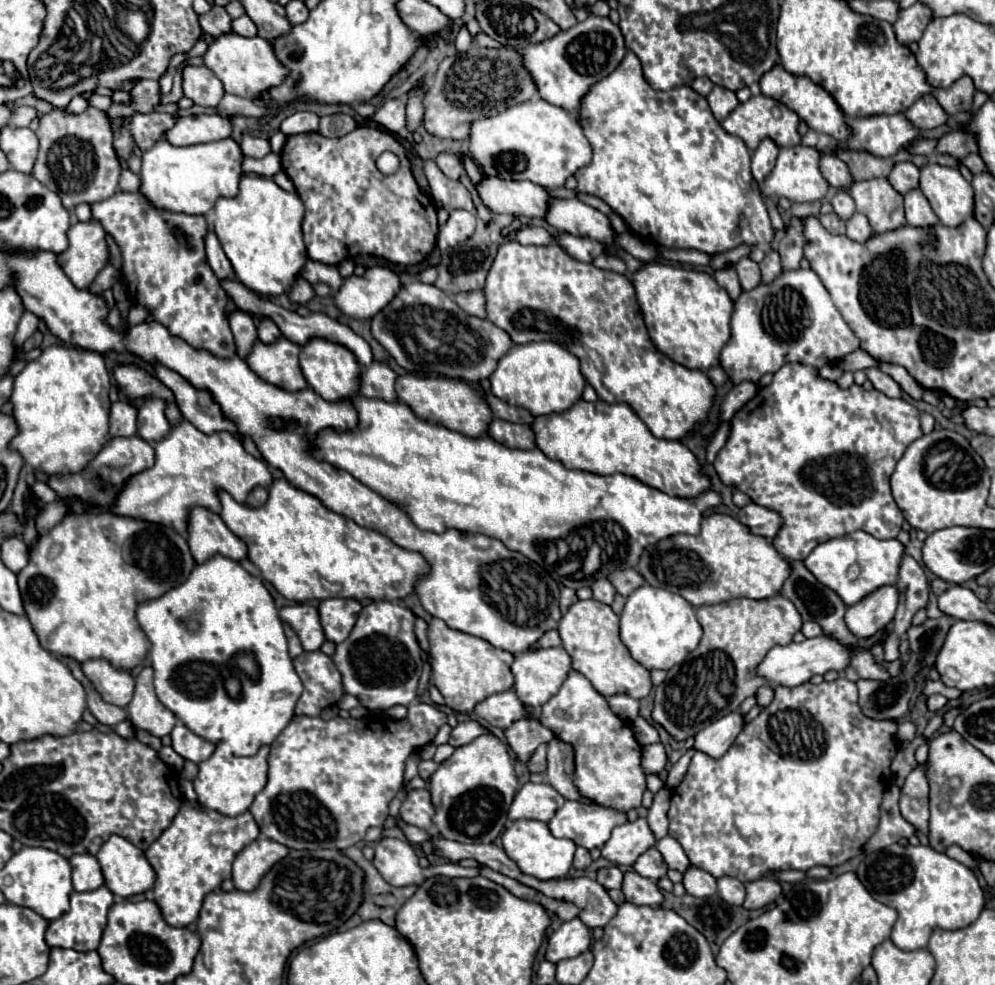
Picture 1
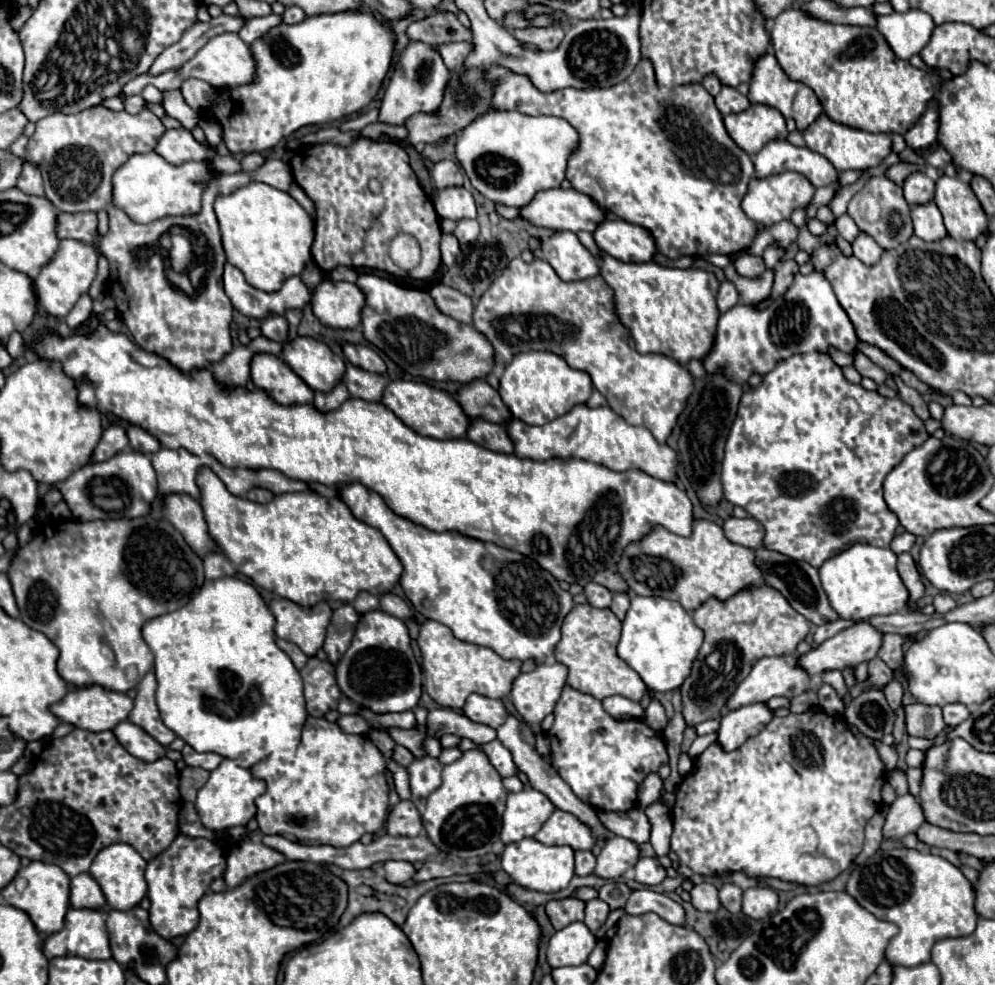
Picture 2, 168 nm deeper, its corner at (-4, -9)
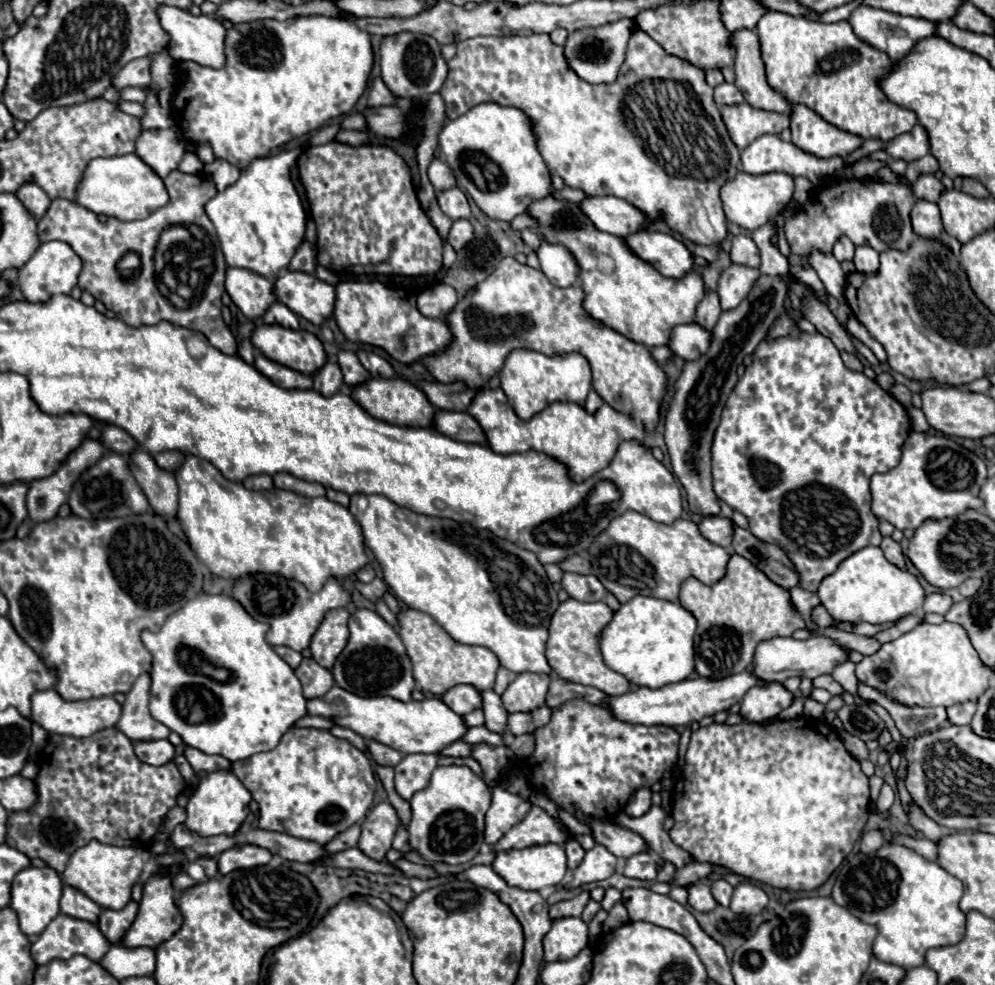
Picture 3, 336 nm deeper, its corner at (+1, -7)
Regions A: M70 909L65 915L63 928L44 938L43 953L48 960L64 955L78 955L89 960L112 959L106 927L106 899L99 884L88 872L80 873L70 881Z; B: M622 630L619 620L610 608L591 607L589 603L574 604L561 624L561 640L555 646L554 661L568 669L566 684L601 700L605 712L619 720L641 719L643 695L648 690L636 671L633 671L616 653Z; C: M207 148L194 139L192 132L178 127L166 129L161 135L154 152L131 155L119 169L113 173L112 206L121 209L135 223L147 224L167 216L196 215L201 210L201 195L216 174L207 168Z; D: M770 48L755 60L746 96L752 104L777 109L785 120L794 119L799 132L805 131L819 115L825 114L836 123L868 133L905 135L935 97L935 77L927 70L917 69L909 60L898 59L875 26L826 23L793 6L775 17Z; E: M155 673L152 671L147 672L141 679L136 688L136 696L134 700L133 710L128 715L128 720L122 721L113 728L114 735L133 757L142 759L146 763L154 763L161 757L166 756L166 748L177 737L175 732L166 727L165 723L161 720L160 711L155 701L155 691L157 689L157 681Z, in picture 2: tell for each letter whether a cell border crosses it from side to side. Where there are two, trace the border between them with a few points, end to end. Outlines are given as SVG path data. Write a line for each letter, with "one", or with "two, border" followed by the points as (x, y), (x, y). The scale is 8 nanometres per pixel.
A: two, border (70, 907), (100, 907), (105, 910)
B: two, border (601, 700), (610, 694), (620, 694), (642, 703)
C: two, border (153, 152), (156, 152), (174, 165), (205, 160)
D: two, border (771, 49), (780, 68), (792, 80), (802, 82), (814, 93), (824, 113)
E: two, border (127, 720), (139, 726), (166, 747)

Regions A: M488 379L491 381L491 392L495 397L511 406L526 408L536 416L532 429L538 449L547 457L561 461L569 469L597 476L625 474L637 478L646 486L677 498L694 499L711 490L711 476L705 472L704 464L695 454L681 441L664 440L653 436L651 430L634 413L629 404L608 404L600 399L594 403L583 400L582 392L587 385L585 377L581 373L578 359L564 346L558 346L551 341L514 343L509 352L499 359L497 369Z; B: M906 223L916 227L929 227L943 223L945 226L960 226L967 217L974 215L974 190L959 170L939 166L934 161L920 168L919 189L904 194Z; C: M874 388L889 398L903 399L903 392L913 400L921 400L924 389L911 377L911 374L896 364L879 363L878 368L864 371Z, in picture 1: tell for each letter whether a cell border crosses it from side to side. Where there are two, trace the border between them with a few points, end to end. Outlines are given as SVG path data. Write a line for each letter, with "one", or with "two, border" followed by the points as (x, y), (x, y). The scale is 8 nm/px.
A: two, border (581, 399), (577, 400), (565, 411), (547, 413), (536, 417)
B: two, border (920, 188), (920, 191), (940, 222)
C: two, border (879, 369), (884, 371), (903, 391)

